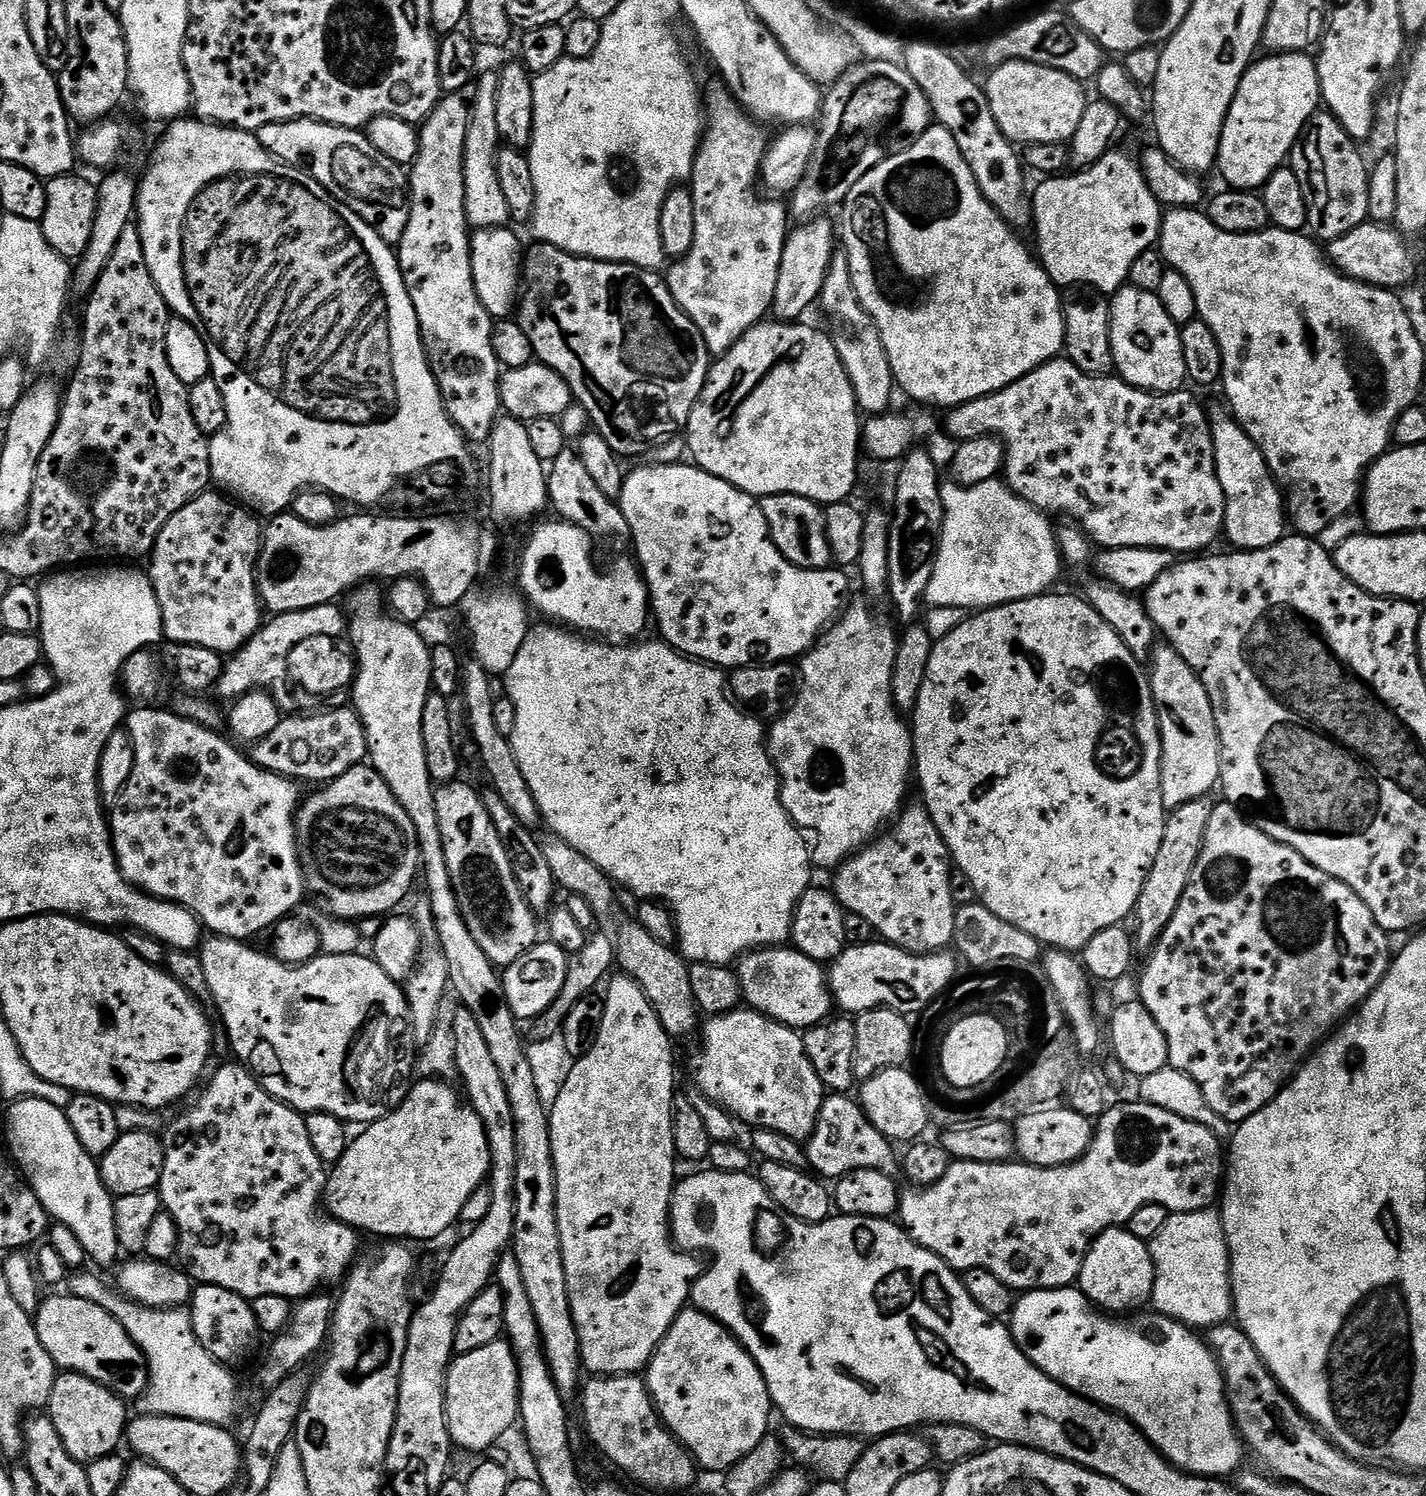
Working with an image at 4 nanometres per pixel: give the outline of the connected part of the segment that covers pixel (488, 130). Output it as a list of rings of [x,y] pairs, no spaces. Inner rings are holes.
[[[495,71],[479,73],[475,81],[476,100],[471,101],[468,129],[466,130],[466,146],[464,147],[464,181],[466,182],[466,218],[473,229],[503,228],[509,223],[506,210],[506,197],[502,195],[502,186],[498,182],[496,156],[500,153],[502,141],[498,134],[498,75]]]

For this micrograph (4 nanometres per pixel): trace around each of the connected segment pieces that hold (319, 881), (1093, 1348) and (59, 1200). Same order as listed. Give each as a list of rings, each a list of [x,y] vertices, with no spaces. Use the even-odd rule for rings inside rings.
[[[371,766],[352,768],[336,780],[329,780],[321,792],[305,799],[296,810],[296,849],[305,889],[327,915],[349,922],[359,922],[367,916],[391,913],[408,896],[412,883],[417,883],[421,871],[420,847],[414,834],[410,814],[402,810],[398,798]]]
[[[1069,1286],[1066,1288],[1038,1288],[1035,1292],[1025,1292],[1013,1303],[1010,1313],[1010,1331],[1012,1340],[1024,1352],[1026,1358],[1038,1370],[1044,1372],[1051,1380],[1058,1382],[1064,1388],[1069,1388],[1076,1395],[1091,1400],[1092,1403],[1107,1408],[1109,1412],[1124,1417],[1131,1422],[1137,1430],[1151,1442],[1156,1451],[1168,1461],[1169,1464],[1177,1467],[1182,1472],[1187,1472],[1193,1476],[1207,1476],[1209,1478],[1228,1478],[1228,1475],[1240,1464],[1240,1459],[1246,1456],[1246,1448],[1237,1432],[1235,1424],[1232,1423],[1232,1413],[1228,1411],[1228,1401],[1224,1390],[1224,1374],[1220,1370],[1220,1363],[1216,1360],[1216,1354],[1208,1347],[1203,1339],[1200,1340],[1195,1331],[1187,1324],[1179,1324],[1177,1320],[1167,1318],[1159,1322],[1160,1329],[1156,1336],[1151,1336],[1148,1332],[1143,1332],[1140,1328],[1131,1328],[1128,1324],[1119,1324],[1119,1319],[1097,1310],[1092,1301],[1080,1291],[1079,1287]]]
[[[38,1098],[14,1100],[10,1107],[12,1113],[8,1116],[7,1151],[24,1179],[31,1183],[49,1217],[55,1223],[74,1230],[78,1242],[82,1242],[82,1250],[86,1250],[93,1265],[114,1263],[116,1256],[121,1255],[118,1230],[114,1230],[114,1197],[102,1182],[99,1163],[93,1156],[86,1154],[86,1150],[82,1150],[82,1142],[78,1142],[78,1134],[74,1134],[74,1126],[70,1126],[67,1111],[58,1106],[50,1106],[50,1102]]]

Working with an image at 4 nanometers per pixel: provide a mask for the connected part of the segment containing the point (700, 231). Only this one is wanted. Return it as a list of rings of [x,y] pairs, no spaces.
[[[727,87],[707,89],[706,92],[706,127],[704,134],[700,138],[700,149],[696,151],[696,161],[692,167],[692,175],[690,177],[690,191],[694,198],[694,246],[690,246],[690,250],[685,256],[679,257],[675,261],[676,264],[672,269],[669,267],[666,272],[668,281],[668,289],[674,299],[676,305],[689,316],[694,322],[694,326],[698,326],[698,330],[702,334],[702,338],[708,347],[709,357],[719,358],[727,354],[732,347],[752,329],[755,324],[761,323],[771,313],[772,303],[774,302],[774,290],[778,290],[778,274],[782,266],[782,250],[784,243],[788,240],[790,231],[790,212],[787,207],[784,208],[779,199],[765,198],[763,195],[756,196],[756,192],[752,187],[757,187],[760,179],[760,167],[764,161],[764,156],[768,153],[768,145],[770,136],[767,136],[765,125],[757,122],[740,107],[740,103],[736,101],[736,97],[728,91]]]

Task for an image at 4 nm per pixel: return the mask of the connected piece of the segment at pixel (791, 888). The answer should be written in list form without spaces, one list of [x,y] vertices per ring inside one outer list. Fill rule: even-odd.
[[[540,622],[537,628],[536,625],[529,627],[528,637],[525,638],[521,649],[518,650],[518,654],[514,658],[514,662],[511,663],[508,672],[502,677],[502,683],[506,687],[512,688],[512,692],[507,693],[506,699],[514,702],[514,730],[510,737],[514,758],[522,770],[522,778],[526,778],[526,786],[530,786],[530,794],[534,794],[534,802],[538,804],[541,821],[545,825],[549,824],[552,827],[549,829],[555,835],[566,841],[574,850],[586,854],[586,858],[590,858],[590,862],[594,862],[594,866],[598,866],[598,870],[602,870],[612,879],[613,885],[619,886],[621,889],[623,889],[622,887],[629,888],[634,895],[640,896],[639,898],[643,898],[645,901],[663,902],[667,905],[672,916],[675,917],[678,948],[685,961],[728,966],[737,958],[753,950],[783,945],[791,937],[792,919],[796,913],[798,902],[802,898],[802,894],[808,891],[813,883],[812,872],[814,873],[814,865],[810,844],[809,841],[804,841],[806,839],[805,833],[797,828],[796,823],[788,817],[784,803],[780,801],[780,776],[776,773],[776,766],[772,762],[772,757],[768,754],[765,725],[757,717],[753,716],[751,712],[745,712],[739,704],[730,699],[729,693],[726,691],[725,673],[711,664],[705,664],[703,660],[694,660],[690,656],[683,656],[683,654],[674,651],[668,644],[661,642],[659,639],[653,638],[649,644],[644,643],[610,644],[601,642],[596,638],[585,638],[583,635],[577,634],[563,626],[553,626],[548,622]]]

